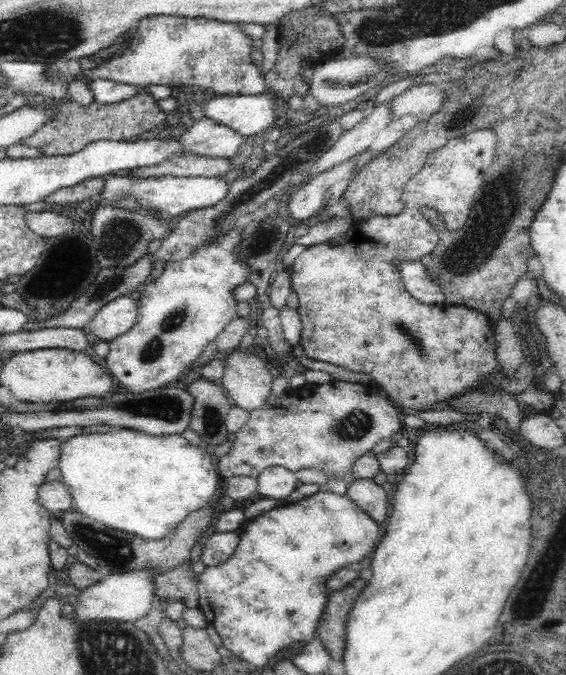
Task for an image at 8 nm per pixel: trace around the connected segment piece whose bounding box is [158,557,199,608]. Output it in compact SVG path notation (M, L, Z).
M190 557L184 564L174 567L174 570L168 570L166 573L158 576L158 584L164 582L166 586L170 586L170 596L177 601L182 601L187 607L196 608L198 604L198 576L195 575L190 567L192 565Z

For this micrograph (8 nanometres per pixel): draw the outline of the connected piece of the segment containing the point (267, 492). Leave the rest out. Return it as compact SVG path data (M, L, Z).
M272 466L260 472L257 478L257 492L263 497L284 500L297 488L296 473L282 466Z

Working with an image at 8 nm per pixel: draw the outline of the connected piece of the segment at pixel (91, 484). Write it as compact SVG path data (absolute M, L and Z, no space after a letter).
M117 428L113 431L111 430L107 434L88 434L87 436L76 435L69 440L62 440L60 449L60 462L58 462L58 468L62 473L62 483L69 488L74 510L79 511L87 518L92 518L93 520L96 520L96 522L100 522L100 524L103 524L104 526L148 540L155 541L164 538L166 534L170 533L171 530L174 530L174 528L176 528L176 526L184 521L190 514L206 507L218 486L217 468L212 464L210 454L199 446L192 446L186 438L182 438L181 434L149 436L144 432L136 431L134 429Z

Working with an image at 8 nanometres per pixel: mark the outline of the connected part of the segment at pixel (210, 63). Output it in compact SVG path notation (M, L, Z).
M154 15L144 18L135 25L131 42L124 50L110 60L92 70L84 70L83 78L88 83L95 78L104 78L136 86L180 86L187 85L192 90L198 89L208 95L248 95L260 96L268 93L264 85L264 76L254 65L250 52L253 42L238 23L220 23L206 18L171 18L168 15Z

